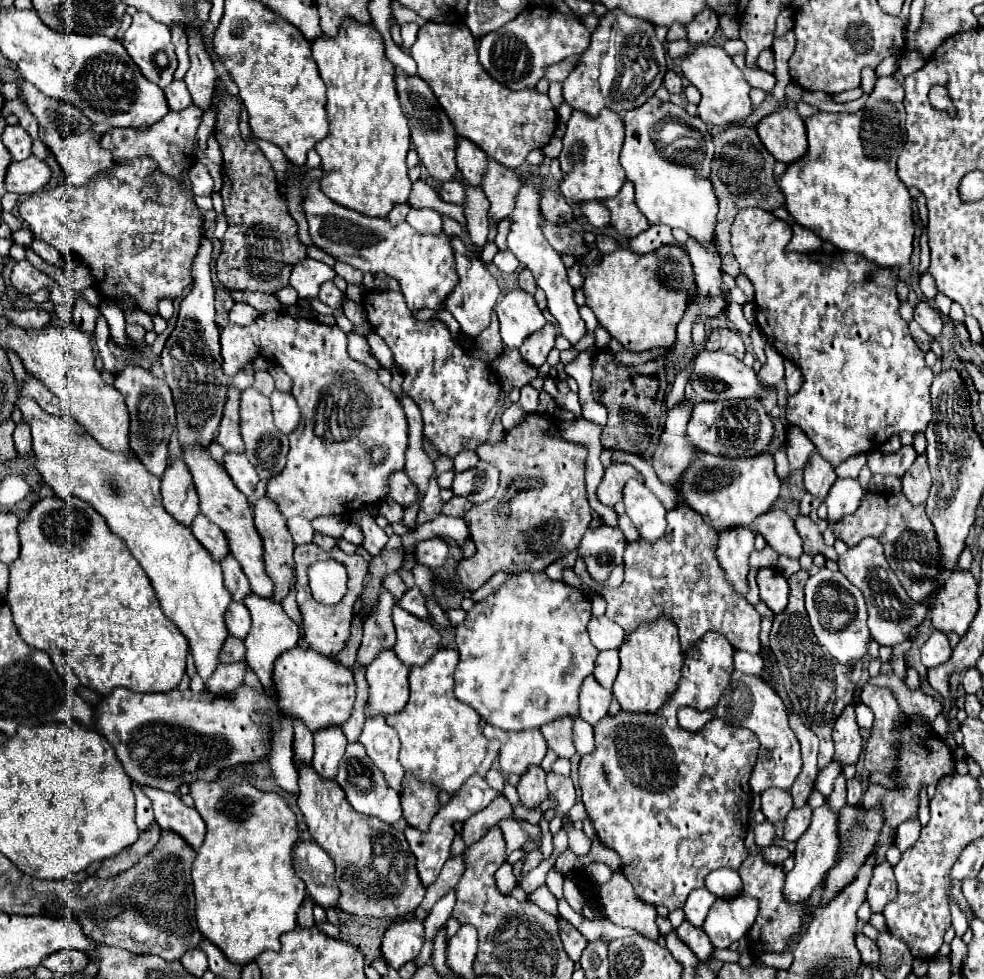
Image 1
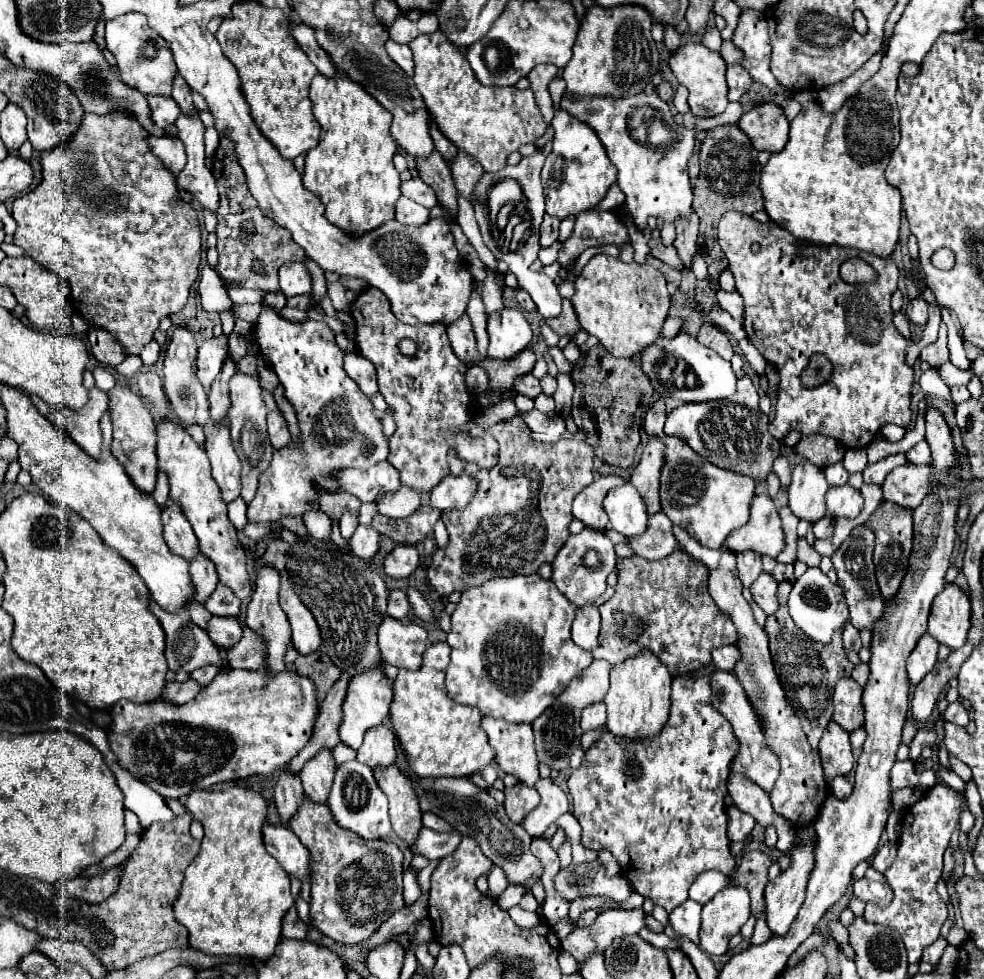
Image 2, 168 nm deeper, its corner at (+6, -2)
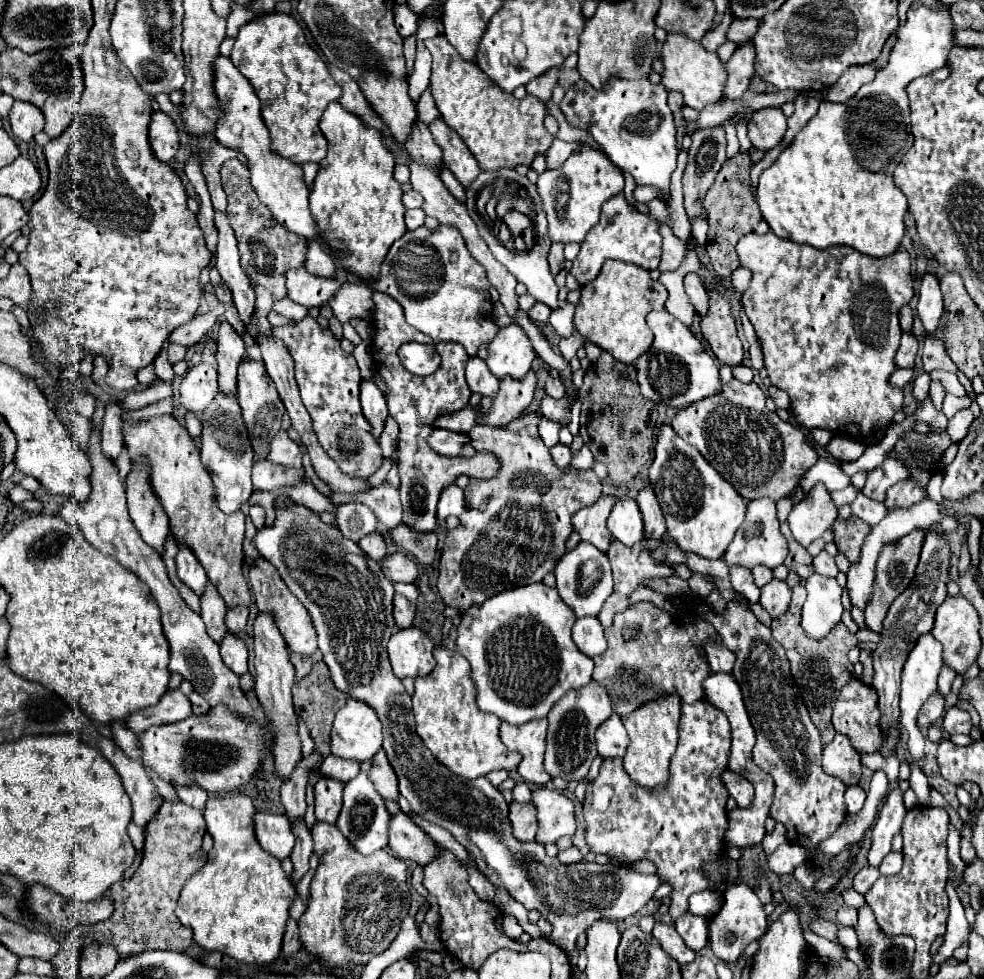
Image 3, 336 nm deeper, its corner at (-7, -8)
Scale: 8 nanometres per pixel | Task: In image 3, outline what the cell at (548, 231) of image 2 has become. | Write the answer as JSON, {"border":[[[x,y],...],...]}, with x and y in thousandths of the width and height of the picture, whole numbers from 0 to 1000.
{"border":[[[561,249],[559,259],[557,259],[557,270],[559,270],[559,278],[561,282],[567,282],[569,276],[573,274],[573,259],[571,259],[571,249]]]}

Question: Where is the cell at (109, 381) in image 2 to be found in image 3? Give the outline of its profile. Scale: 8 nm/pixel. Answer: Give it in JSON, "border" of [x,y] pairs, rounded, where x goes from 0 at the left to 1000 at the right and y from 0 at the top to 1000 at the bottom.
{"border":[[[110,413],[108,423],[106,423],[106,433],[104,433],[104,466],[110,468],[112,472],[118,472],[122,462],[124,462],[124,427],[122,427],[122,415],[120,413]]]}

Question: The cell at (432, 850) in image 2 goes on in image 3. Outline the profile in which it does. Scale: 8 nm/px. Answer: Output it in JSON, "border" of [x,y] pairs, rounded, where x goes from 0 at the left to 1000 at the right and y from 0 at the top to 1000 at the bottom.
{"border":[[[404,829],[394,840],[394,866],[407,878],[417,878],[427,885],[437,880],[437,854],[433,854],[413,831]]]}

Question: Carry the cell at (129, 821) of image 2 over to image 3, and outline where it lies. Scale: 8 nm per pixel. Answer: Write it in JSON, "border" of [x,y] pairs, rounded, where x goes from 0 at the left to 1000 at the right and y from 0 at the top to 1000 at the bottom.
{"border":[[[136,840],[130,842],[130,854],[132,854],[138,870],[142,870],[142,868],[144,868],[144,862],[146,862],[146,850],[144,850]]]}

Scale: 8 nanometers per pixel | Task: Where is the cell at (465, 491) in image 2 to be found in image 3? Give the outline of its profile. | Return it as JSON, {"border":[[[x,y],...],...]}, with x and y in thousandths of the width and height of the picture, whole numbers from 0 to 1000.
{"border":[[[457,494],[449,501],[449,507],[445,511],[445,521],[443,521],[443,527],[447,531],[451,531],[453,527],[461,525],[461,527],[467,527],[470,523],[474,521],[474,515],[472,515],[472,501]]]}

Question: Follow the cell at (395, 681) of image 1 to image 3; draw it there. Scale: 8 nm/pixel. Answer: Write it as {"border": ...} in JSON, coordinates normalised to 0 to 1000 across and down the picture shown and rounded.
{"border":[[[354,715],[352,721],[341,727],[337,748],[335,748],[335,768],[350,776],[372,778],[386,764],[388,764],[388,740],[386,740],[384,731],[380,731],[380,725],[362,715]]]}

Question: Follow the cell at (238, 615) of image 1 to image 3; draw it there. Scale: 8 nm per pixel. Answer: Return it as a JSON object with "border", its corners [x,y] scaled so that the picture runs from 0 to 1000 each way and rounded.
{"border":[[[230,648],[230,654],[226,654],[224,658],[224,668],[226,668],[226,676],[238,688],[246,691],[248,686],[252,686],[252,662],[238,648]]]}

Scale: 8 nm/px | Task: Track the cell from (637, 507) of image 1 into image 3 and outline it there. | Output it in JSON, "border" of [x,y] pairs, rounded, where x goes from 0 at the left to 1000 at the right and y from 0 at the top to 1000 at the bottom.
{"border":[[[632,509],[624,515],[618,533],[616,533],[622,550],[630,552],[636,558],[654,552],[652,547],[652,525],[648,523],[648,515],[640,509]]]}

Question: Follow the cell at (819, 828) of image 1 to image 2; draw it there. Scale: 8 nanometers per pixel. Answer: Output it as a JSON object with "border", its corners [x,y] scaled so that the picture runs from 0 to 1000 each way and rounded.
{"border":[[[820,844],[816,848],[810,850],[812,860],[806,864],[806,868],[802,870],[804,876],[804,885],[800,889],[794,891],[792,897],[788,897],[786,901],[779,903],[777,907],[777,919],[779,919],[779,946],[784,948],[786,954],[798,954],[804,946],[804,942],[808,940],[812,927],[818,921],[818,907],[822,901],[822,893],[826,891],[828,885],[828,860],[830,860],[830,852],[826,844]]]}

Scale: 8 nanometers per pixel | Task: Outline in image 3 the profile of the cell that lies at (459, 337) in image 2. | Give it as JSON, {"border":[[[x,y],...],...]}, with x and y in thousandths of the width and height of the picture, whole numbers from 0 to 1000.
{"border":[[[486,364],[478,366],[474,372],[474,390],[476,390],[478,400],[484,400],[494,407],[502,407],[506,402],[506,394],[508,394],[508,390],[502,388],[502,384],[498,384],[494,370]]]}

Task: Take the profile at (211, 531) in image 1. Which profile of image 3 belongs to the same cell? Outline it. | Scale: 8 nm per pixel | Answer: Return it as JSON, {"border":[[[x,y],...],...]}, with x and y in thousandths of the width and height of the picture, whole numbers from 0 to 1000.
{"border":[[[213,594],[209,601],[209,609],[205,609],[203,613],[205,613],[203,629],[209,637],[209,646],[220,658],[224,658],[232,646],[232,641],[228,637],[230,617],[226,617],[226,613],[222,613],[222,605],[217,605],[217,601],[213,601]]]}

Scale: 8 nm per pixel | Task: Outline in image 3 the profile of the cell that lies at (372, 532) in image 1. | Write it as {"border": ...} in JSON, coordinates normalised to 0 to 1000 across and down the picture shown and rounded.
{"border":[[[378,543],[378,545],[370,547],[364,554],[364,558],[368,560],[368,564],[372,564],[372,568],[376,568],[382,574],[386,574],[392,568],[392,554],[390,554],[386,543]]]}

